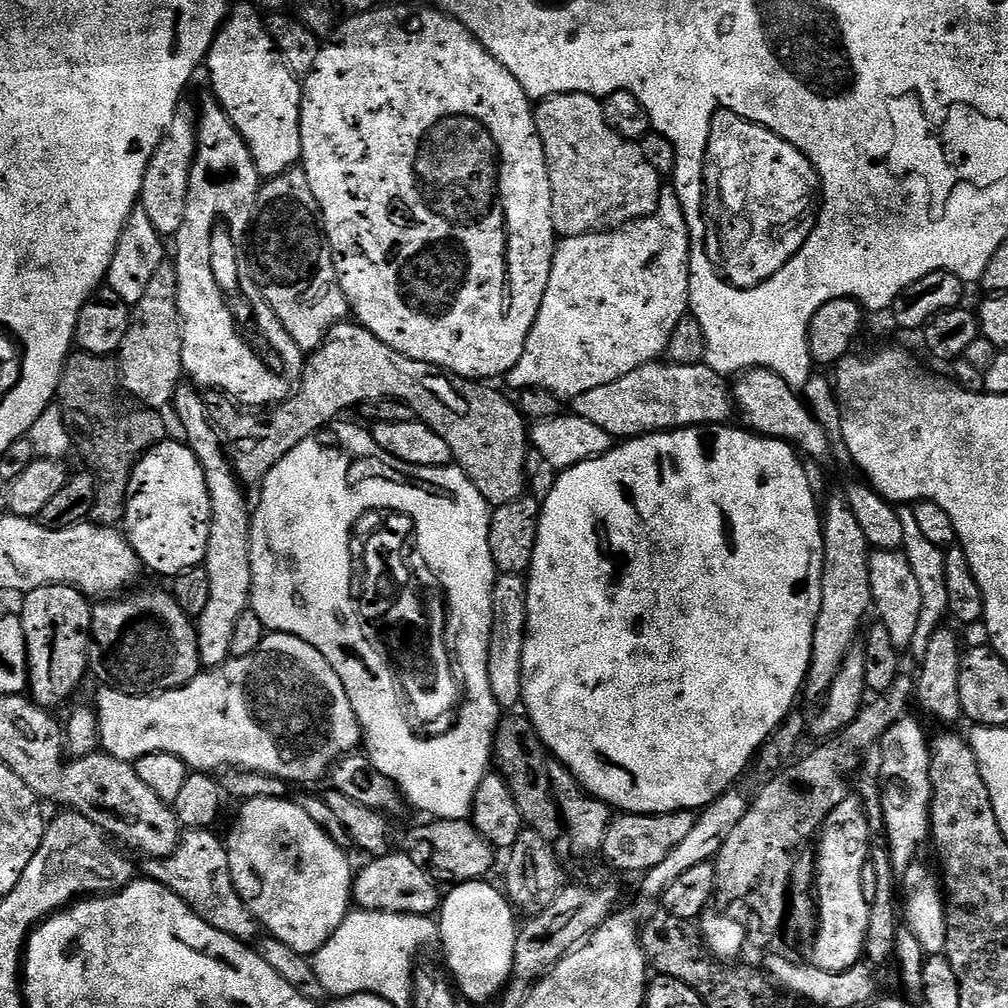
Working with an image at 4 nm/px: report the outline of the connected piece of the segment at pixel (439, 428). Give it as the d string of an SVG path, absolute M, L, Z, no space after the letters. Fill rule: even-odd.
M345 322L334 325L328 331L328 337L322 342L320 349L305 359L304 371L300 374L300 383L296 385L296 391L287 400L275 405L271 411L264 414L269 416L249 414L232 397L215 390L205 391L203 398L208 411L208 420L222 437L223 443L231 449L232 469L245 485L259 485L263 482L270 474L270 470L274 470L274 466L278 466L278 462L282 462L282 458L286 458L286 454L290 454L290 450L294 450L298 442L306 442L308 436L315 436L321 430L327 429L333 421L340 418L335 416L342 415L347 408L352 408L355 404L363 406L377 400L397 400L410 406L416 419L430 426L434 434L439 434L445 440L446 446L450 446L455 467L461 468L466 478L470 478L470 482L478 486L478 494L482 494L482 498L489 506L495 506L514 502L525 495L524 471L526 454L530 447L530 428L513 401L511 404L502 393L488 387L492 386L463 376L453 376L443 368L435 368L432 364L406 358L406 354L390 350L390 346L382 342L382 338L374 338L374 334L370 334L370 330L366 330L361 324Z

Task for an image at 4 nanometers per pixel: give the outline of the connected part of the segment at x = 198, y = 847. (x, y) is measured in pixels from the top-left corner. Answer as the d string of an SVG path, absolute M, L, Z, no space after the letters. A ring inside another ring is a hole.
M207 828L185 831L181 835L180 845L172 854L149 859L145 868L143 865L143 875L178 894L178 898L182 898L182 902L186 902L186 906L190 906L190 910L202 918L202 922L214 926L214 930L222 930L222 934L230 934L230 938L235 940L255 941L256 932L261 931L260 923L254 914L250 914L246 902L242 902L230 874L230 858L225 841L219 840L214 833Z

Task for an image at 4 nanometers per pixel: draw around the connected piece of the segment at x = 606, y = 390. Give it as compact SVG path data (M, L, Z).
M653 362L630 370L626 378L606 382L595 390L586 390L571 401L571 411L586 422L594 422L613 438L635 438L649 432L671 432L674 428L694 428L728 424L734 416L734 392L729 381L707 364L678 366L671 362Z

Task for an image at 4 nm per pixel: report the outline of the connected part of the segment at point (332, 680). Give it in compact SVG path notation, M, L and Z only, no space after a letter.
M273 632L265 635L263 642L258 646L258 650L254 650L254 654L230 658L220 668L201 671L200 675L194 677L186 686L175 688L169 692L131 696L125 692L119 692L118 689L111 686L104 686L99 690L101 692L97 694L96 702L94 702L99 724L99 747L108 755L119 760L135 762L138 758L142 758L142 754L161 752L162 754L174 754L178 758L182 758L182 762L186 762L189 769L197 772L212 774L217 771L215 768L261 772L264 776L273 776L285 782L297 780L298 783L304 784L307 780L320 780L323 776L325 779L331 773L332 765L337 760L355 753L362 744L360 723L350 706L350 698L346 698L346 686L342 686L342 678L338 678L338 674L334 674L330 662L326 662L326 658L322 658L322 654L318 654L318 650L314 650L314 646L310 646L310 642L302 642L302 638L291 636L285 632Z

